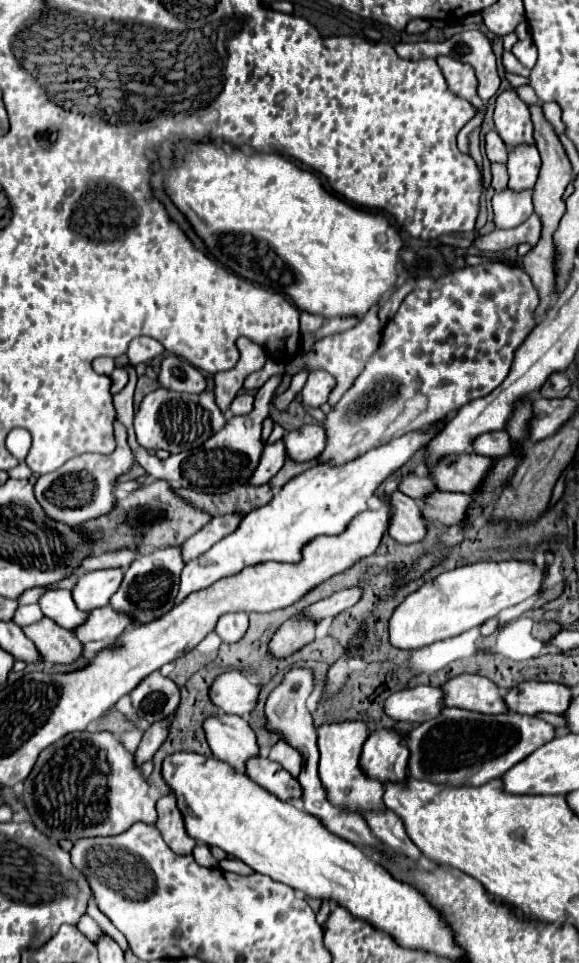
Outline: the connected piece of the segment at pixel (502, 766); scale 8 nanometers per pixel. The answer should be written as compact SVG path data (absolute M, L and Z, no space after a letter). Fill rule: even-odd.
M443 708L441 716L411 730L403 744L409 746L409 776L437 784L481 786L503 776L539 746L555 738L555 728L541 718L523 714L479 714L459 708ZM483 754L483 756L481 756Z

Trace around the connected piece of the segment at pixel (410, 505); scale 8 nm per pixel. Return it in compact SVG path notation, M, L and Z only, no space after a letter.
M393 490L391 506L395 508L395 516L391 516L391 528L387 528L389 536L399 544L413 544L423 540L427 534L427 526L421 516L419 502L411 500L399 490Z

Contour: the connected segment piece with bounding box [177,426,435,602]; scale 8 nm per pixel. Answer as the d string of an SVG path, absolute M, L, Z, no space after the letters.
M427 428L427 430L419 430L419 432L409 432L401 438L395 438L391 440L389 444L383 444L379 448L373 448L369 452L365 452L363 456L343 464L343 466L325 466L325 464L317 464L313 468L309 468L307 472L295 476L293 480L289 480L281 492L277 494L277 498L273 498L269 504L249 512L239 528L225 536L221 542L213 544L203 556L197 556L195 560L189 560L183 568L183 574L181 574L181 586L179 586L179 594L177 594L177 602L183 602L191 592L197 592L197 590L205 590L209 588L211 584L215 584L217 580L221 578L227 578L227 576L235 576L239 574L243 568L247 566L255 566L255 564L261 564L261 562L299 562L301 560L301 550L303 550L303 544L311 542L315 536L335 536L339 532L343 532L347 528L347 524L359 514L359 512L365 512L367 510L367 500L373 496L375 488L389 476L393 474L395 470L399 470L421 446L425 446L431 438L435 436L435 428Z

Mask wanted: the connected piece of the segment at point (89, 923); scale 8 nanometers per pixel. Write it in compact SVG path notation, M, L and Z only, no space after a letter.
M83 916L77 928L79 928L79 932L83 932L83 936L87 936L87 940L91 940L93 944L95 944L101 936L105 936L105 930L103 930L91 916Z

